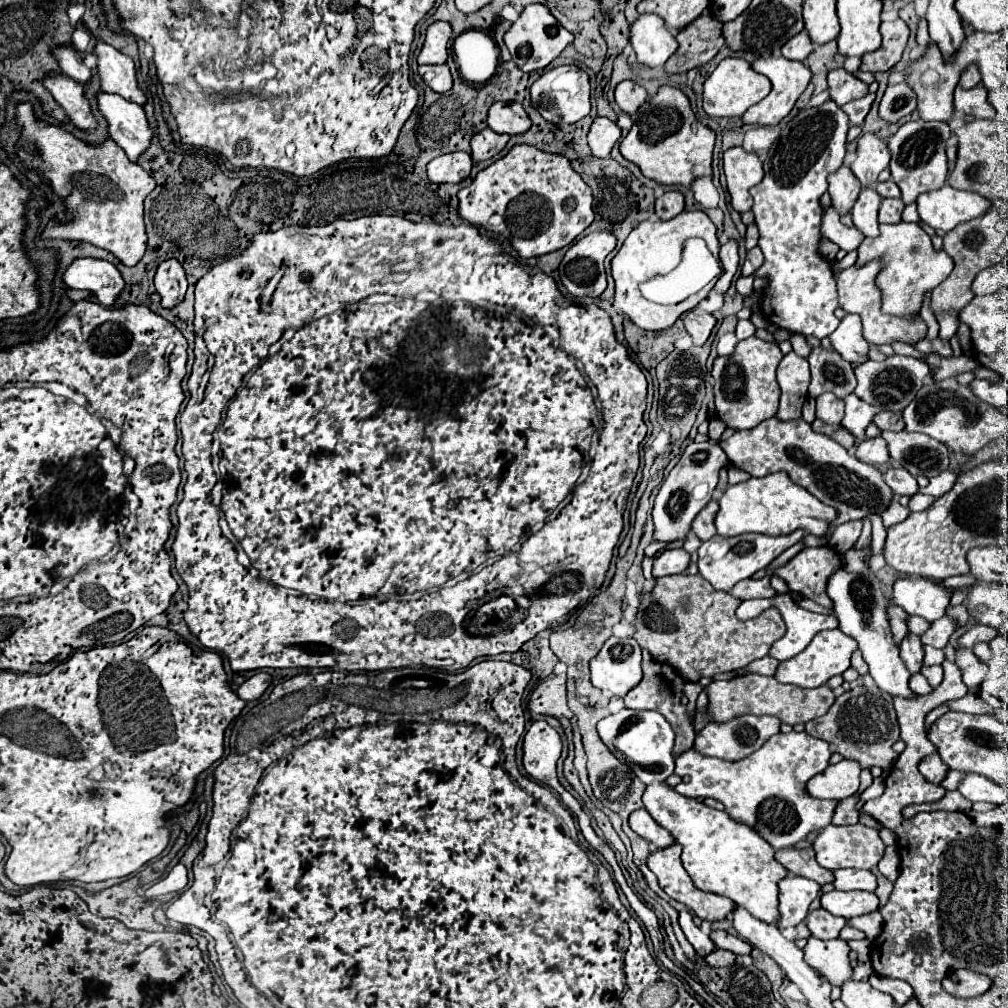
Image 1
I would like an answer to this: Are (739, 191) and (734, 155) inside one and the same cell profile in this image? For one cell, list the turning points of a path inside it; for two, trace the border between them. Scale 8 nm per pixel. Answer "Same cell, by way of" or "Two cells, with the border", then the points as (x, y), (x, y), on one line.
Same cell, by way of (734, 171), (727, 157)

